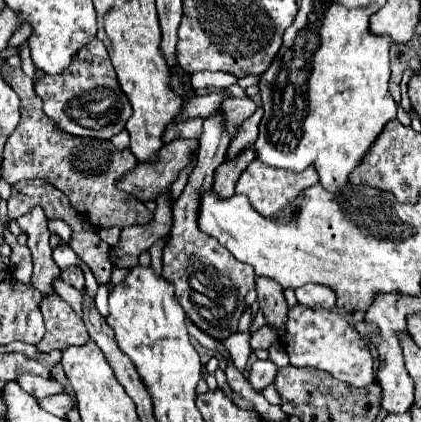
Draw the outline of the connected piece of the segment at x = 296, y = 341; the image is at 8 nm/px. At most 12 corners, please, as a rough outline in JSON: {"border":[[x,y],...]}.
{"border":[[288,311],[290,365],[374,383],[368,343],[336,311]]}

